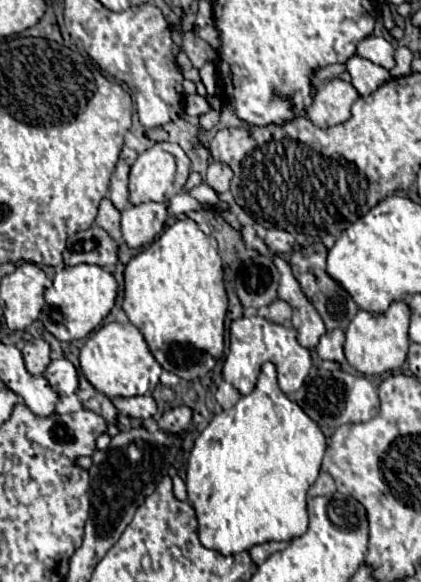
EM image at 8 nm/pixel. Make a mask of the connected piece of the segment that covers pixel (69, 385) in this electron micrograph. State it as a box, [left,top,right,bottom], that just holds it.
[45,360,79,396]

